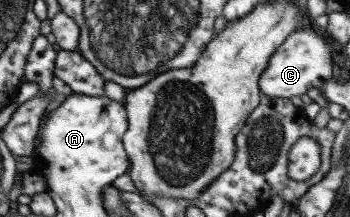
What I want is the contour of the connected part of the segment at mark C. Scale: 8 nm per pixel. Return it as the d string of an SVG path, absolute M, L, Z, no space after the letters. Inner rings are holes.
M311 25L291 33L269 57L269 65L261 72L258 88L261 95L270 98L300 97L311 88L320 89L325 81L333 77L333 48L328 39L318 34L316 26Z

